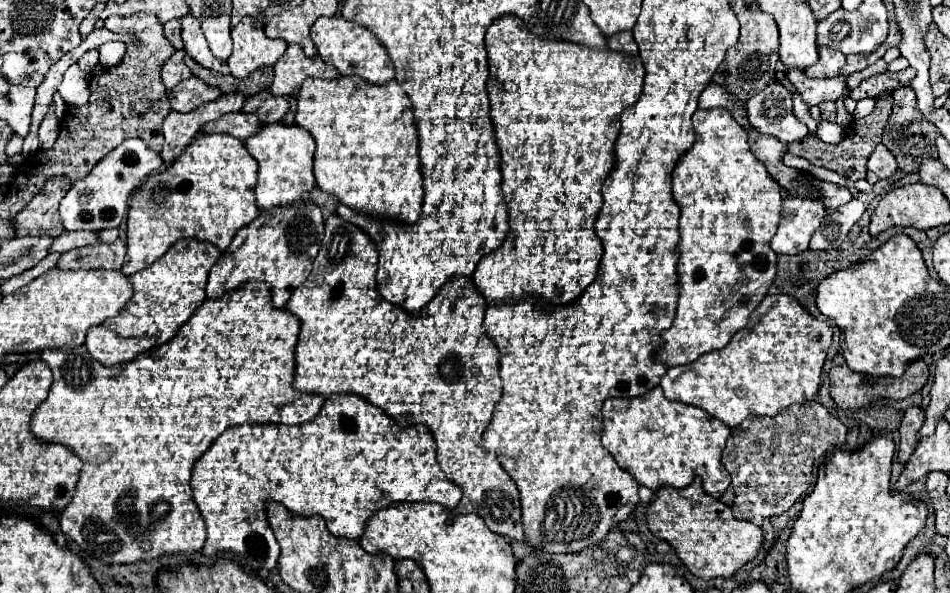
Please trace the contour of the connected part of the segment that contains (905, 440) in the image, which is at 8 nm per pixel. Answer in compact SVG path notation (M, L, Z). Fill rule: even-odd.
M912 405L906 409L902 425L900 425L900 447L898 447L898 461L906 463L912 455L912 451L918 445L918 431L924 423L924 409L918 405Z

